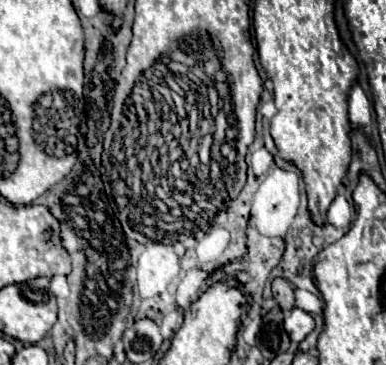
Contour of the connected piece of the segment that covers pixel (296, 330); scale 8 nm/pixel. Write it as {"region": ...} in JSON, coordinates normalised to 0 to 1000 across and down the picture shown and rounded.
{"region":[[[764,841],[764,847],[754,847],[754,852],[738,858],[738,907],[749,912],[754,934],[780,940],[811,901],[816,901],[816,879],[785,847]]]}

